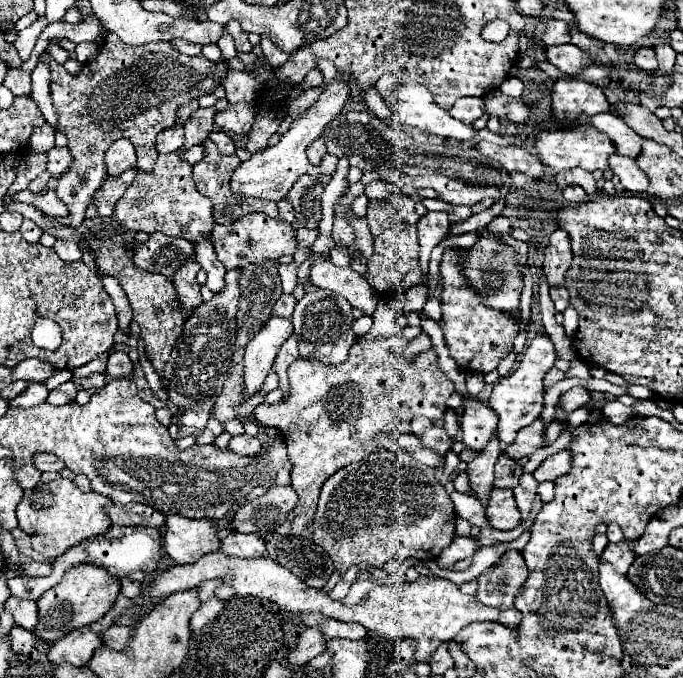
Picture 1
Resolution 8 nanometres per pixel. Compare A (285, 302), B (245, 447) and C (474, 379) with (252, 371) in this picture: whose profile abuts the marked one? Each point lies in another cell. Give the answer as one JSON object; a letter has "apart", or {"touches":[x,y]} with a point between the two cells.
{"A":{"touches":[282,317]},"B":"apart","C":"apart"}

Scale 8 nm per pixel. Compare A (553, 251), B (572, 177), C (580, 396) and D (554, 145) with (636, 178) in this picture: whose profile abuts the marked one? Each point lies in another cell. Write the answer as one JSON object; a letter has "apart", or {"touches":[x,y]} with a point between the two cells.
{"A":"apart","B":"apart","C":"apart","D":{"touches":[608,158]}}

